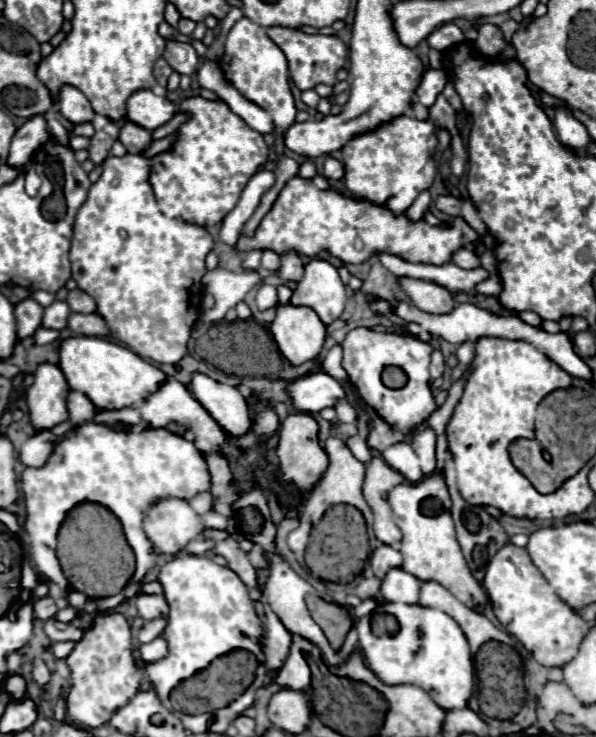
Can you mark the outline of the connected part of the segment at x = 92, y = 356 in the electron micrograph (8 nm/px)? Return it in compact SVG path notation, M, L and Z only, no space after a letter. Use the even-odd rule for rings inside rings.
M69 337L59 345L59 369L63 371L71 389L85 393L101 411L123 409L139 405L147 395L155 393L165 381L165 373L155 365L143 361L139 355L123 345L109 343L101 337Z

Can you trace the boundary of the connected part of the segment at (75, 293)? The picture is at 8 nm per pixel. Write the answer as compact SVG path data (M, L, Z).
M81 289L69 291L67 305L69 305L71 311L75 311L75 313L93 313L93 311L95 311L95 301L93 301L93 297L89 297L89 295L87 295L85 291L81 291Z

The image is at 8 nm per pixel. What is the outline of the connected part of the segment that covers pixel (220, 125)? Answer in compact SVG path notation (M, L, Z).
M189 97L179 111L191 113L191 119L179 127L179 139L173 149L151 159L151 185L169 217L179 217L197 225L215 225L237 205L239 195L251 175L267 161L267 143L223 101Z

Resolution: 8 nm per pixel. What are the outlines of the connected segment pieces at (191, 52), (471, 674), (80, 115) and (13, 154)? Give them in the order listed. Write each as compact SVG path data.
M169 41L163 57L179 75L193 75L201 63L193 45L179 43L179 41Z
M383 603L379 611L393 615L399 621L399 631L391 637L359 637L359 653L367 667L385 683L385 685L417 685L425 689L437 705L443 709L463 709L475 687L475 671L473 659L469 651L469 643L461 631L461 627L443 611L429 609L421 605L407 605L407 603Z
M65 85L61 89L61 95L59 95L59 111L73 125L93 123L93 117L95 117L93 109L91 109L91 105L87 101L87 97L79 89L75 89L71 85Z
M41 115L25 121L17 129L17 133L11 141L11 149L9 149L5 163L13 169L21 169L33 155L33 149L37 149L37 145L41 145L41 141L45 141L45 137L49 137L49 131L47 131L47 123Z

